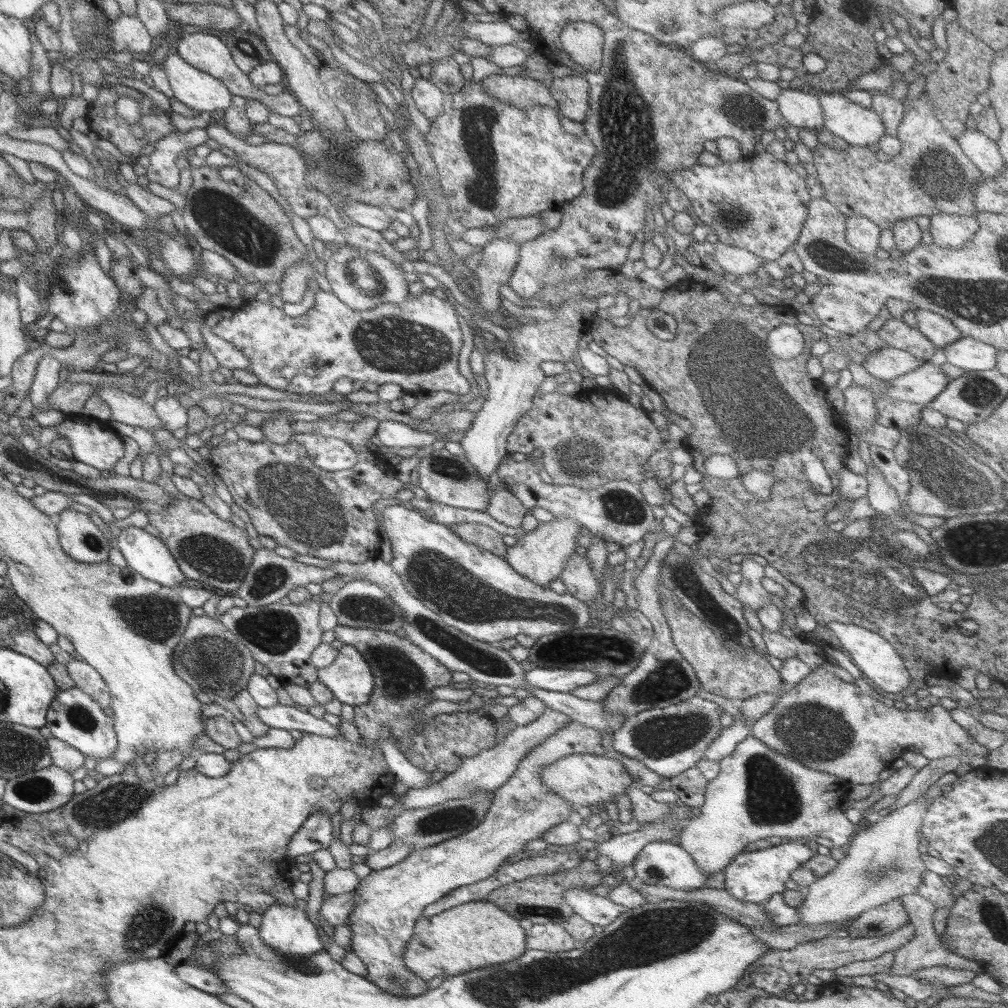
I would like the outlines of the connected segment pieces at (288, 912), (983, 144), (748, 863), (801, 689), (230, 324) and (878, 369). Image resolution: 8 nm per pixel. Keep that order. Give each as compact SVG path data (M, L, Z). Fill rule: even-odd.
M276 904L266 910L257 929L266 946L287 956L310 956L323 951L317 924L290 904Z
M966 129L957 139L962 153L985 177L998 177L1006 170L999 148L980 131Z
M789 841L761 850L748 851L735 856L724 867L725 888L734 898L754 904L766 902L772 895L784 892L785 883L801 864L810 860L816 853L806 842Z
M818 668L811 670L800 683L788 687L770 712L752 725L751 735L760 739L770 750L797 760L814 771L832 775L844 782L872 785L879 781L879 775L884 769L902 757L908 746L915 746L918 754L930 760L957 756L962 758L962 762L970 764L970 758L980 756L988 761L989 750L978 744L962 725L956 724L950 712L940 705L932 705L928 709L890 708L890 705L886 706L870 695L864 695L855 684L843 682L831 672Z
M321 289L314 294L314 306L305 314L289 317L282 309L254 298L245 300L236 310L217 307L206 313L205 322L186 320L182 324L182 332L190 339L190 348L198 350L204 347L201 326L208 325L210 330L230 342L249 360L249 372L258 378L259 384L270 388L292 392L294 394L327 394L332 390L336 380L344 379L351 382L374 382L374 384L397 384L406 393L419 392L454 392L468 394L471 391L470 382L458 371L458 354L462 348L462 331L458 324L455 306L448 300L440 300L426 291L420 296L408 292L406 301L402 304L381 303L366 311L356 311L338 301L336 296ZM304 368L318 368L318 376L304 376Z
M884 345L865 358L865 370L880 380L889 381L924 364L910 352Z

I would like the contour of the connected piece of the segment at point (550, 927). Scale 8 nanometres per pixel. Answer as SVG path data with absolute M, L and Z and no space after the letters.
M561 923L534 924L525 931L527 950L557 953L575 948L575 940Z

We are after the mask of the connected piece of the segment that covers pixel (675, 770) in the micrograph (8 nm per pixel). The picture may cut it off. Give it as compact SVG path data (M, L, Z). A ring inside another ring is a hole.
M697 695L677 704L658 704L658 708L646 709L625 719L621 728L611 736L612 746L626 759L642 762L656 775L670 779L702 759L703 752L722 728L722 715L724 710L718 704Z

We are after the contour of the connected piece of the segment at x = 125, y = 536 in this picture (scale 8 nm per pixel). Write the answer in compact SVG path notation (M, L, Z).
M143 528L118 530L114 541L127 567L140 576L170 588L187 579L166 544Z

